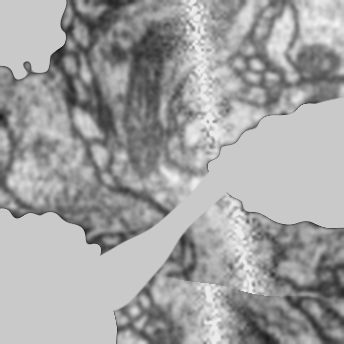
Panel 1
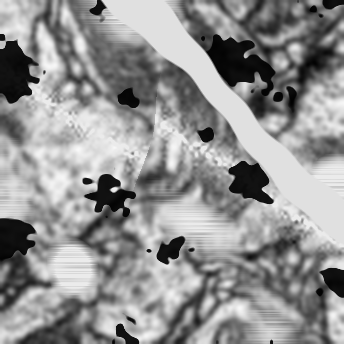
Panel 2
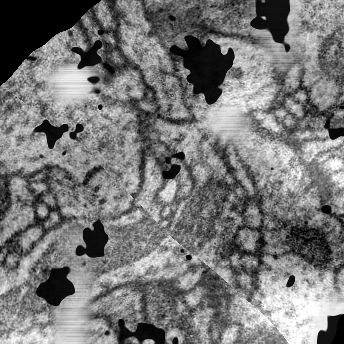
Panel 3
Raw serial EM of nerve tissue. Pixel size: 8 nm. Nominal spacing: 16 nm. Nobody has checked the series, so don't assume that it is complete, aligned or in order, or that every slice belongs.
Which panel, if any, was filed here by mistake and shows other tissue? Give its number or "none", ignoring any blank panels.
none

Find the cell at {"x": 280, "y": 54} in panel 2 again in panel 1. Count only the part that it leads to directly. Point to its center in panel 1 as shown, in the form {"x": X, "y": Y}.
{"x": 80, "y": 32}

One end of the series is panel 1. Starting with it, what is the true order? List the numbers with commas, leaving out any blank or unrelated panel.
1, 2, 3

